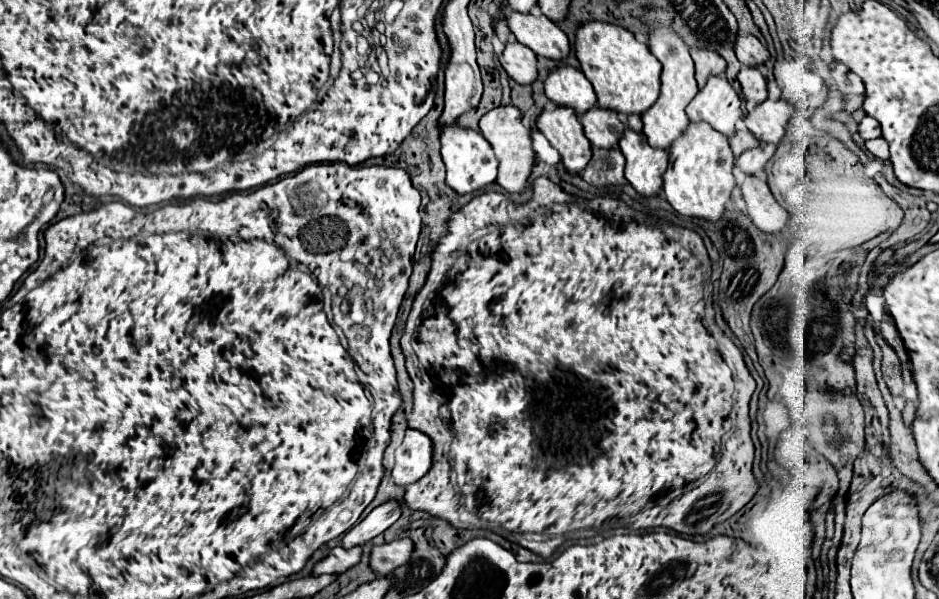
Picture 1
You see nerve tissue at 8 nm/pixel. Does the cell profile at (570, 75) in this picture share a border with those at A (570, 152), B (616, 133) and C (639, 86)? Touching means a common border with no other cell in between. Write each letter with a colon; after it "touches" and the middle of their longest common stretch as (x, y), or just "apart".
A: touches (569, 109)
B: touches (588, 110)
C: touches (590, 84)

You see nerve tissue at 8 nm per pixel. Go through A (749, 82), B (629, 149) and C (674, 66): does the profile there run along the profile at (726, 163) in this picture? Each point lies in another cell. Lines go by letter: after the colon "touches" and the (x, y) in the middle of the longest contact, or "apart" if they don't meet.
A: apart
B: touches (666, 169)
C: touches (679, 136)

